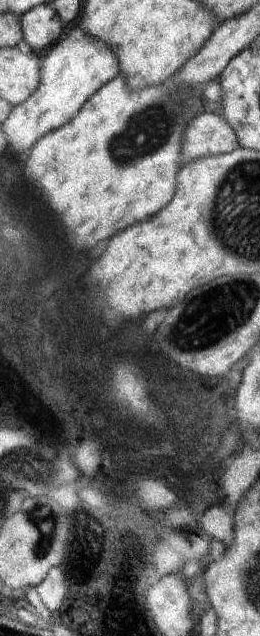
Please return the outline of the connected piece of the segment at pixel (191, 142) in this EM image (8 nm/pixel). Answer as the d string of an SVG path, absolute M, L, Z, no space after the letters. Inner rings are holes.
M212 112L194 116L183 131L182 165L207 157L226 155L241 147L233 127Z

